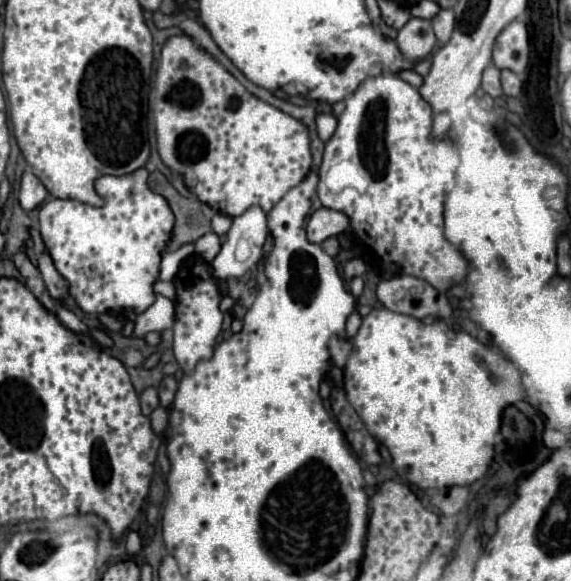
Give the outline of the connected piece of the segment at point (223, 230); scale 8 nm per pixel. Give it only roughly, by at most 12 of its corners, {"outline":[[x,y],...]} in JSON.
{"outline":[[216,213],[212,218],[212,230],[219,236],[227,233],[232,219]]}

